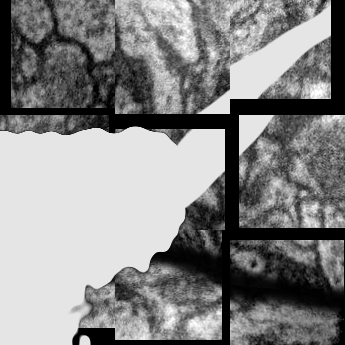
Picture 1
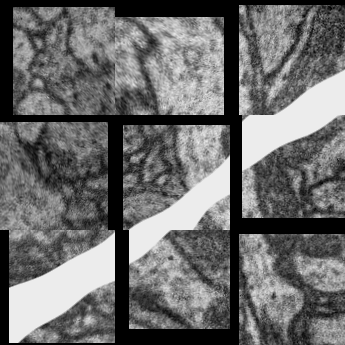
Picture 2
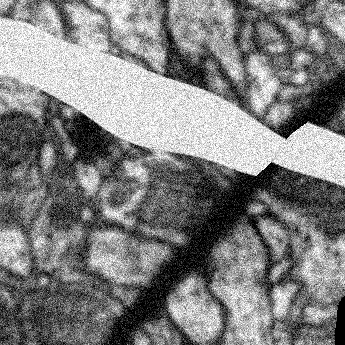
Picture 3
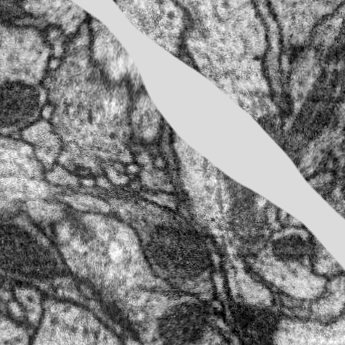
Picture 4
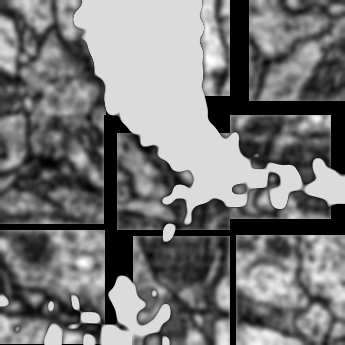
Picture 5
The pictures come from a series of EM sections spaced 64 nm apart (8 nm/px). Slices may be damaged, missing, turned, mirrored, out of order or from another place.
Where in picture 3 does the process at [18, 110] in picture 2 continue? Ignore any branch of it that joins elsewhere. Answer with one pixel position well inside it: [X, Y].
[9, 248]

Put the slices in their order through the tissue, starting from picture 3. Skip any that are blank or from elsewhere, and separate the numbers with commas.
3, 1, 5, 4, 2

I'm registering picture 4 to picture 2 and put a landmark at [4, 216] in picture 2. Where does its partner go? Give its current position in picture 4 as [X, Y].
[13, 192]

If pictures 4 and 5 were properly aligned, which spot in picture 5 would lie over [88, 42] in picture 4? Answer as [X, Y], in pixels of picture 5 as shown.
[57, 46]

